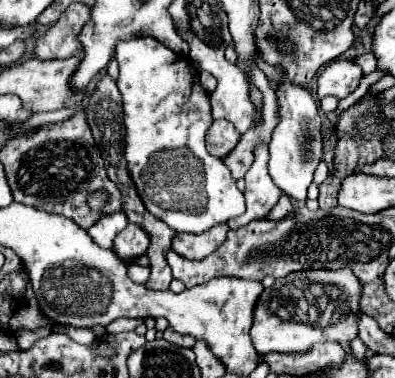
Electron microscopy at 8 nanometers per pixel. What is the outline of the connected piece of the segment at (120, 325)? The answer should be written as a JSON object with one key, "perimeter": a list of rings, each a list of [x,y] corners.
{"perimeter":[[[137,317],[137,319],[117,319],[117,321],[113,321],[113,323],[109,323],[105,329],[107,329],[107,333],[121,333],[121,331],[131,331],[131,329],[135,329],[137,325],[141,325],[145,319],[141,319],[141,317]]]}

